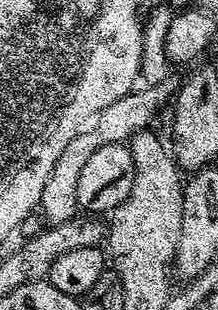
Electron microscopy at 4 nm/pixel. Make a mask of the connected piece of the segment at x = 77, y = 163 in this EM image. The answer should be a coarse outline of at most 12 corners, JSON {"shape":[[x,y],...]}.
{"shape":[[178,79],[140,87],[61,150],[38,211],[48,225],[80,211],[77,178],[101,146],[130,141],[174,101]]}

